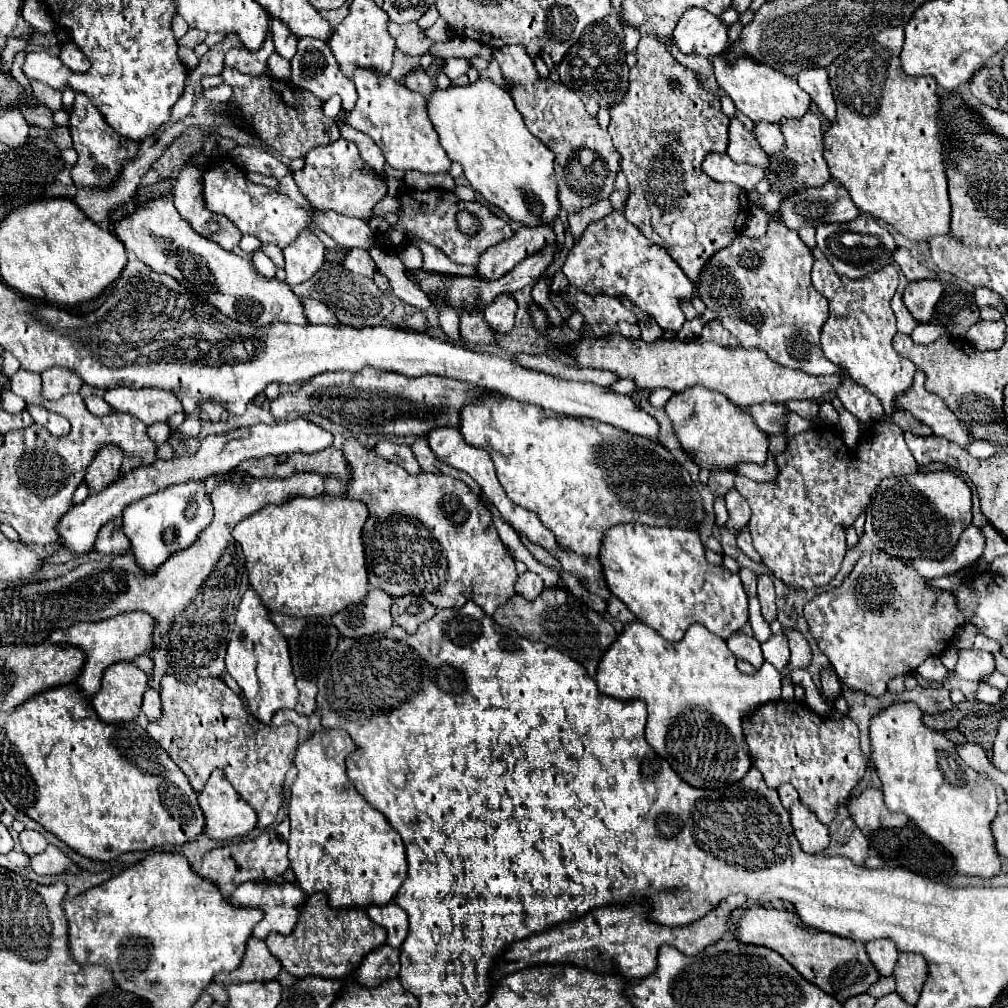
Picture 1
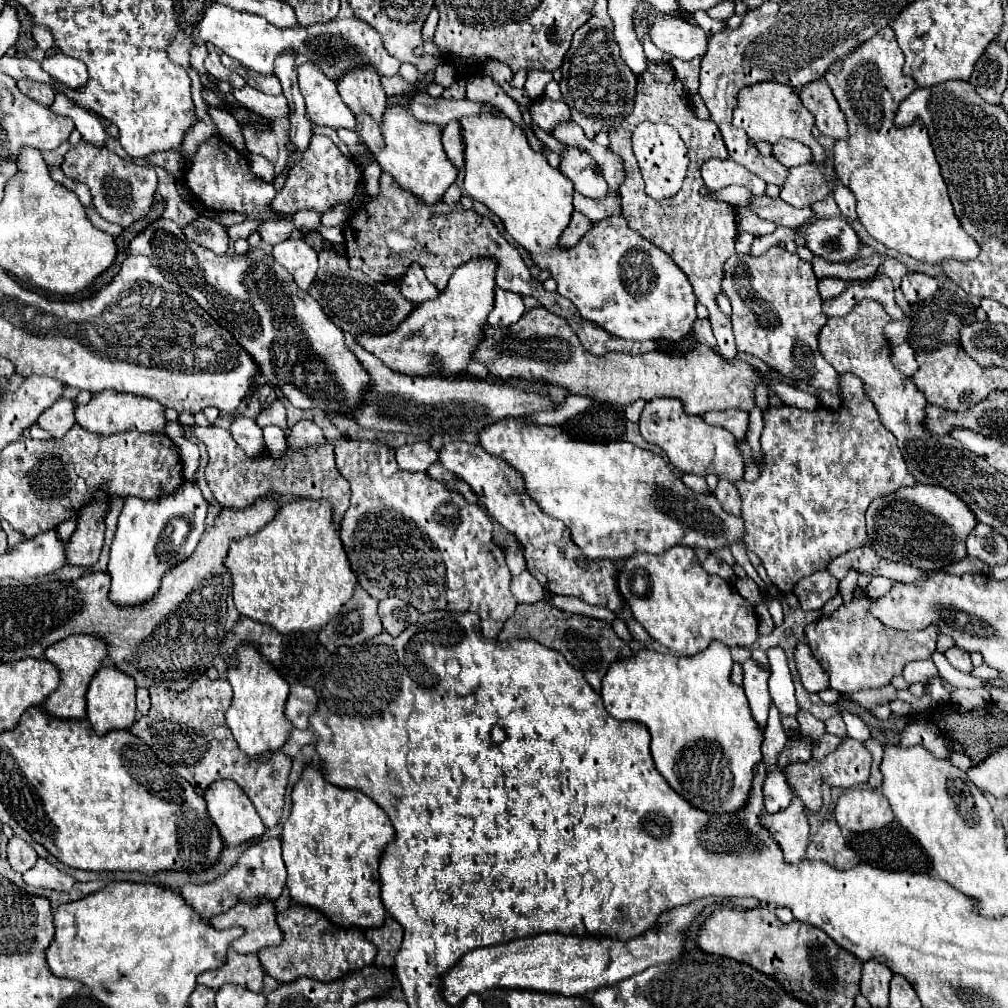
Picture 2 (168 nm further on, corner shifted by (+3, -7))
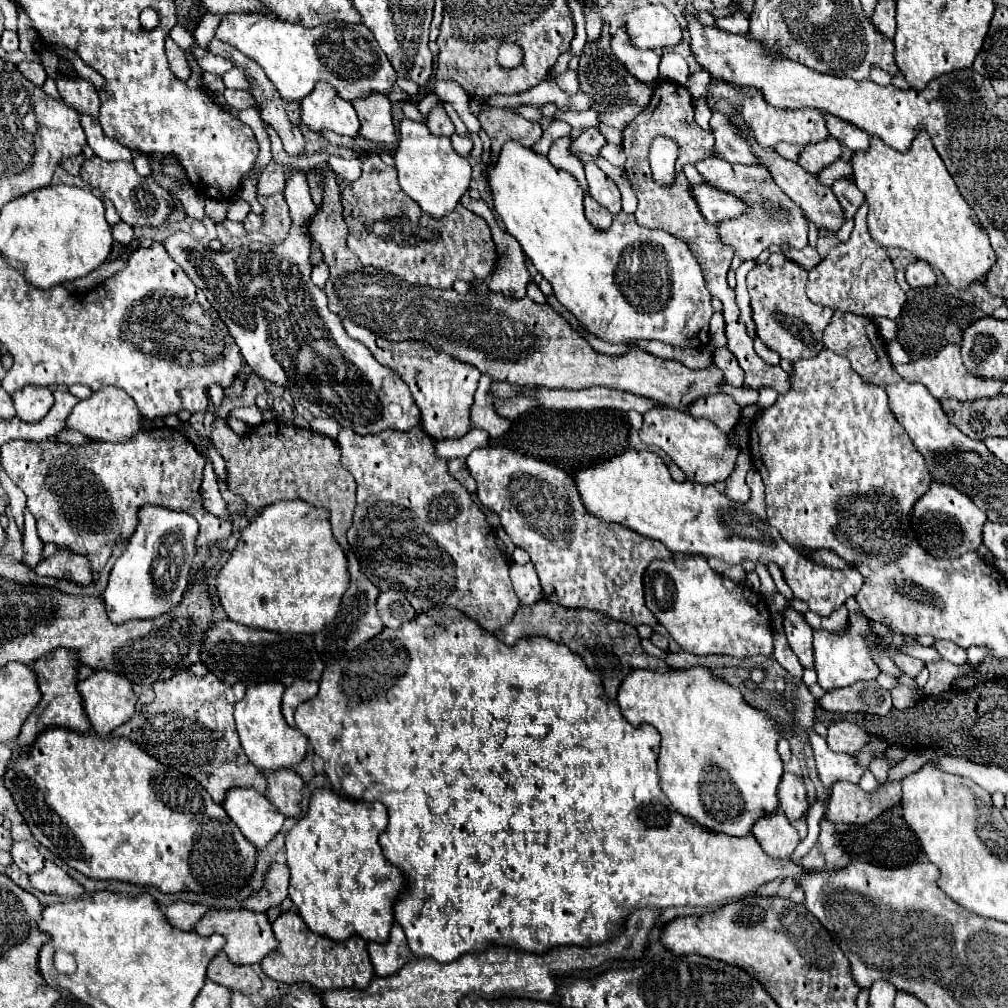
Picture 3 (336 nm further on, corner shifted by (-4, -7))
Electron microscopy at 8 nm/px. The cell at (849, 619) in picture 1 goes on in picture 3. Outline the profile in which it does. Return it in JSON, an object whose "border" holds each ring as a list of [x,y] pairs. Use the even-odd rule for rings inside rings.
{"border":[[[850,613],[850,625],[848,625],[848,631],[846,635],[836,635],[836,633],[828,633],[828,631],[814,631],[814,671],[818,675],[818,685],[824,689],[824,691],[830,691],[830,689],[836,689],[836,687],[846,687],[854,681],[870,681],[870,679],[876,679],[880,669],[878,665],[872,661],[870,657],[870,651],[868,651],[868,645],[866,641],[862,639],[862,633],[868,633],[872,637],[872,641],[876,643],[876,651],[882,653],[882,655],[894,655],[892,651],[886,653],[882,647],[880,647],[880,641],[882,639],[888,639],[892,645],[902,645],[902,643],[908,643],[908,641],[914,641],[914,637],[910,635],[902,635],[898,631],[894,631],[894,635],[890,637],[878,637],[868,621],[864,619],[864,615],[860,613]]]}

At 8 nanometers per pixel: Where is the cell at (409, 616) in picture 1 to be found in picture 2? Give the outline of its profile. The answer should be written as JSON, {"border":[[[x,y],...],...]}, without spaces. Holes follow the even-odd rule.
{"border":[[[399,597],[383,599],[379,603],[379,615],[383,621],[383,629],[393,637],[403,633],[409,625],[417,623],[417,619],[419,619],[419,611],[415,611],[415,607],[411,607],[409,603],[405,603]]]}

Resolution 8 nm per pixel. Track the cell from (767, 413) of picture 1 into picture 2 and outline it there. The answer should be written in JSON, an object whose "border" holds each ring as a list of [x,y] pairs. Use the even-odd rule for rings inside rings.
{"border":[[[739,409],[711,411],[711,413],[703,415],[703,419],[709,425],[717,425],[717,427],[723,427],[723,429],[731,431],[737,439],[745,439],[747,429],[749,429],[749,413],[747,411],[739,411]]]}

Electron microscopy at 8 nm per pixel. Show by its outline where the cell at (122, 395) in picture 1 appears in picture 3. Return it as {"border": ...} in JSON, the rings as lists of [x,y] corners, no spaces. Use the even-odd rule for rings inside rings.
{"border":[[[104,387],[102,391],[92,393],[92,397],[76,403],[76,407],[72,409],[72,413],[66,419],[66,429],[80,431],[94,441],[118,443],[118,441],[130,439],[138,431],[142,431],[140,411],[138,411],[134,399],[130,399],[130,395],[126,395],[126,391],[116,389],[116,387]]]}

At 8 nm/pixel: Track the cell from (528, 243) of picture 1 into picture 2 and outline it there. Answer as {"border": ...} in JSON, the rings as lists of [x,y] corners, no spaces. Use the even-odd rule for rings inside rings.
{"border":[[[477,257],[459,267],[439,297],[415,305],[399,327],[387,335],[359,335],[357,341],[393,371],[409,375],[435,375],[431,371],[431,355],[443,359],[447,371],[465,371],[475,347],[483,341],[483,325],[495,301],[495,275],[499,261],[495,257]]]}

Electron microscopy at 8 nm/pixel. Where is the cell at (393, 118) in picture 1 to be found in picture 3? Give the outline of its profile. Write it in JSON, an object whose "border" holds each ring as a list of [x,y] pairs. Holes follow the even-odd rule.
{"border":[[[402,119],[400,143],[394,153],[394,159],[402,191],[410,195],[422,207],[422,211],[426,211],[434,219],[440,219],[446,213],[454,211],[460,197],[468,191],[472,179],[472,169],[468,159],[452,149],[448,137],[434,137],[424,123]]]}

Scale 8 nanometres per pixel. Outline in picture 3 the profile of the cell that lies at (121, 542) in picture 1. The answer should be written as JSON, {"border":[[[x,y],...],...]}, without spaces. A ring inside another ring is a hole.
{"border":[[[58,551],[52,557],[42,559],[42,563],[36,565],[34,573],[42,575],[42,577],[68,579],[68,581],[74,581],[82,587],[92,583],[90,561],[82,555],[74,555],[74,553],[68,553],[68,551]]]}

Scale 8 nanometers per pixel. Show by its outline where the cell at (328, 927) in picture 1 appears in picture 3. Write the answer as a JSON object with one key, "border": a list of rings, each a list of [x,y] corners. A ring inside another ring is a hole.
{"border":[[[282,913],[272,923],[274,937],[278,939],[278,947],[262,959],[262,971],[280,983],[310,983],[320,991],[328,989],[364,989],[370,985],[374,977],[374,969],[366,951],[366,941],[358,935],[334,943],[322,935],[312,933],[298,913]]]}

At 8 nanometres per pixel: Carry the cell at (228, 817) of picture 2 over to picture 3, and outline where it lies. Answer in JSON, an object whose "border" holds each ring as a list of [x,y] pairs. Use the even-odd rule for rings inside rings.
{"border":[[[230,789],[224,801],[224,809],[240,831],[258,849],[264,849],[268,841],[282,829],[284,815],[254,789]]]}

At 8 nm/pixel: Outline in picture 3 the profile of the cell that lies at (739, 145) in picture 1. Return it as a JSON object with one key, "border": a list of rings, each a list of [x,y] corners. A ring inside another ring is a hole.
{"border":[[[748,137],[746,141],[754,149],[754,153],[764,161],[764,165],[770,169],[770,173],[772,173],[774,181],[778,183],[778,187],[782,191],[786,191],[786,195],[790,195],[790,199],[794,199],[794,203],[798,203],[804,209],[806,217],[818,229],[824,229],[824,231],[830,231],[830,233],[838,233],[840,231],[840,227],[844,225],[844,209],[840,207],[840,203],[838,203],[838,199],[836,199],[836,195],[834,195],[834,191],[830,187],[822,185],[816,179],[816,175],[804,171],[800,167],[800,163],[794,163],[794,161],[788,161],[788,159],[780,157],[774,149],[762,149],[762,147],[758,147],[758,143],[754,143],[752,137]]]}

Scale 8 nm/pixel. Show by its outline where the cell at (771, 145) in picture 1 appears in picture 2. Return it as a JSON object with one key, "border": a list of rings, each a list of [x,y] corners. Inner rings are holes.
{"border":[[[785,137],[771,145],[771,155],[779,159],[779,163],[783,163],[785,167],[797,167],[811,161],[811,149],[807,145]]]}

